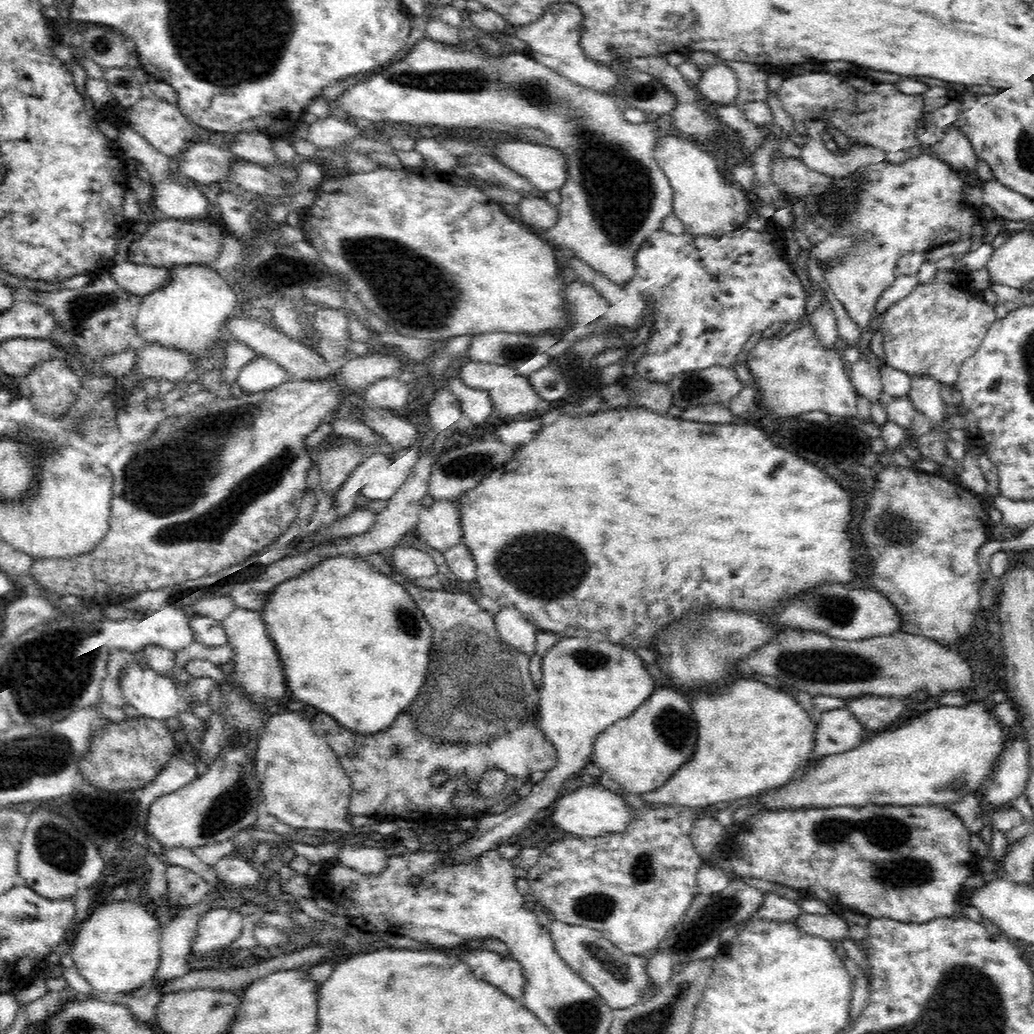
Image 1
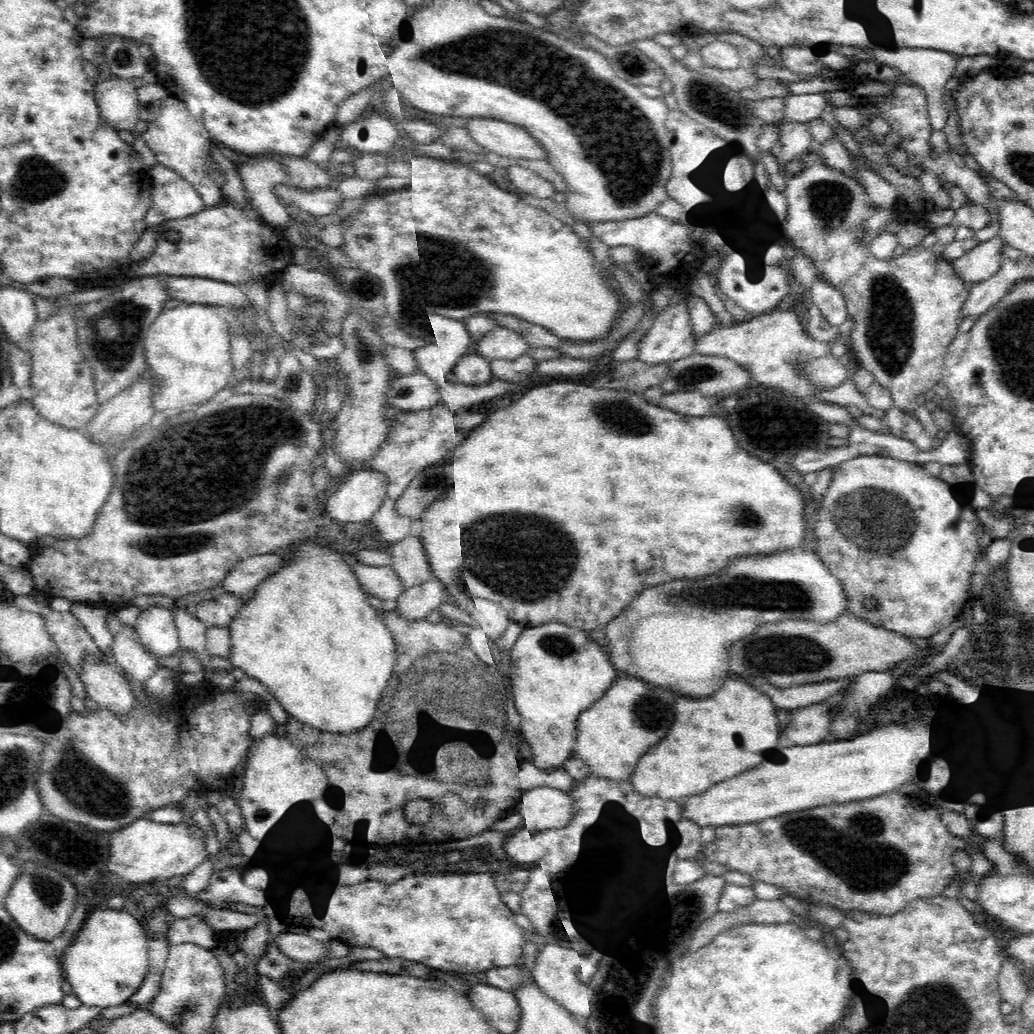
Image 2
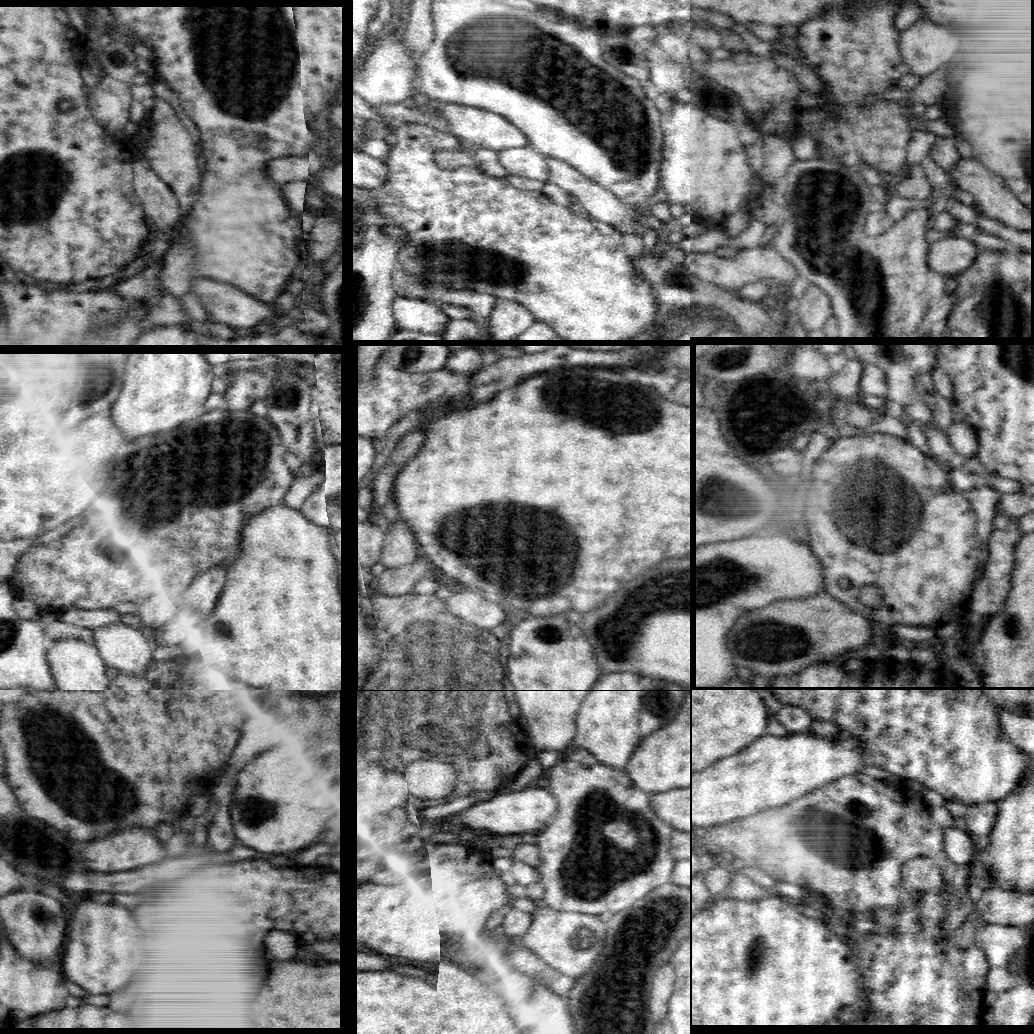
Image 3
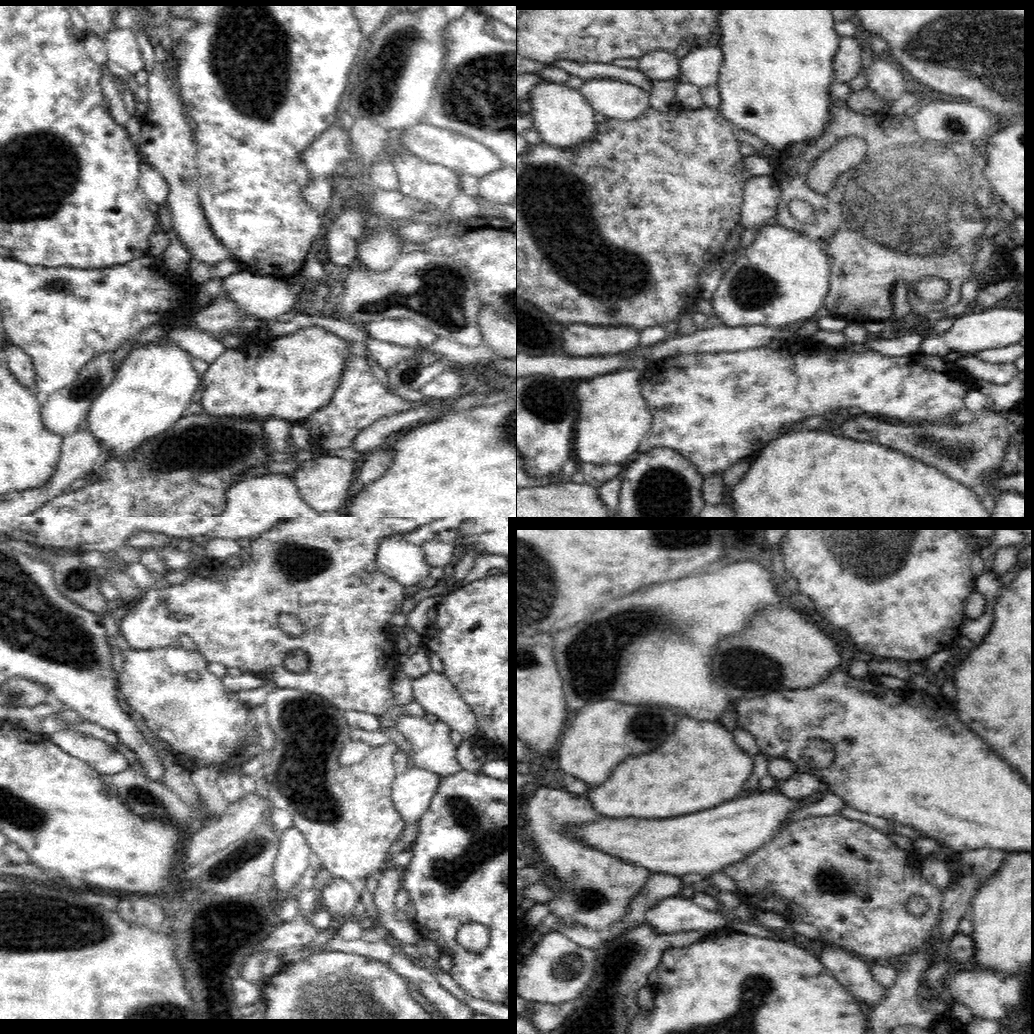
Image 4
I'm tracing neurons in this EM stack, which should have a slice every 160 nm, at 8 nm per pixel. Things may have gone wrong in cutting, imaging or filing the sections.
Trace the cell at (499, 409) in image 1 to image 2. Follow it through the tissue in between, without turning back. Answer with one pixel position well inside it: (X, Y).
(472, 370)

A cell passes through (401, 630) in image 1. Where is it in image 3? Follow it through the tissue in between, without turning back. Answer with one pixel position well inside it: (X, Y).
(282, 625)

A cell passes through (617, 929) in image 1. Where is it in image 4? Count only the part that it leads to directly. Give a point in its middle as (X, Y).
(596, 891)

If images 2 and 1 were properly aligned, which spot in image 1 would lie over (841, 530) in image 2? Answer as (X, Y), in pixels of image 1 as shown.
(857, 537)

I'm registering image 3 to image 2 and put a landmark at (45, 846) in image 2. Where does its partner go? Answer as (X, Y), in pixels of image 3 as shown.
(43, 844)

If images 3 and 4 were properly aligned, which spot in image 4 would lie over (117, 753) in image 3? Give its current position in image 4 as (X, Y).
(622, 232)

